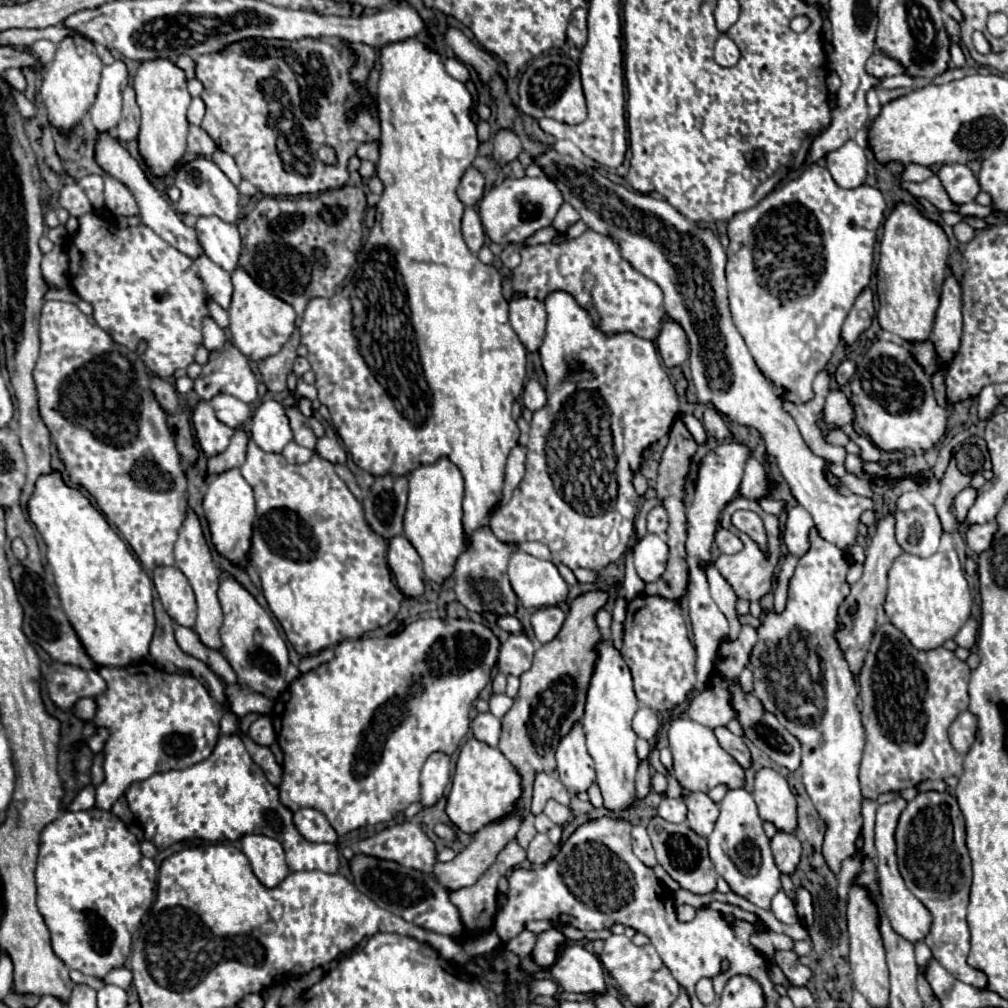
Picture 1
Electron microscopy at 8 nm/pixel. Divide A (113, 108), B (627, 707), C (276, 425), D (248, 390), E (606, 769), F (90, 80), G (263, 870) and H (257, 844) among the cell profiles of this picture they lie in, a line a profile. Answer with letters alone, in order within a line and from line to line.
A
B E
C
D
F
G H

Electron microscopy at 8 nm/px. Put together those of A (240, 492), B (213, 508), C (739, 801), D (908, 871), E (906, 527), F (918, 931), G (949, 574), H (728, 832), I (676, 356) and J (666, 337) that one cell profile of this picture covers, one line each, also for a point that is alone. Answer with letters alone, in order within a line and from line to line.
A B
C H
D
E
F
G
I J

